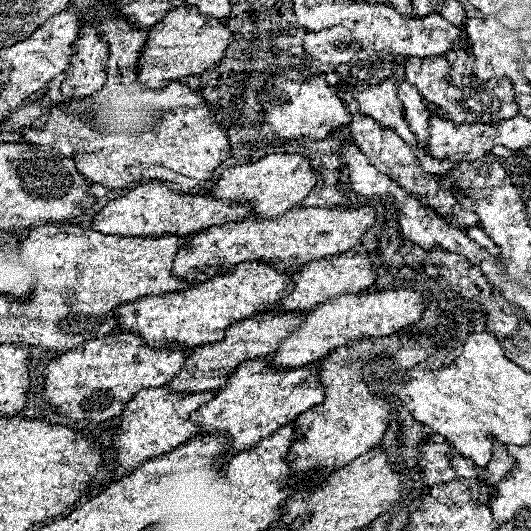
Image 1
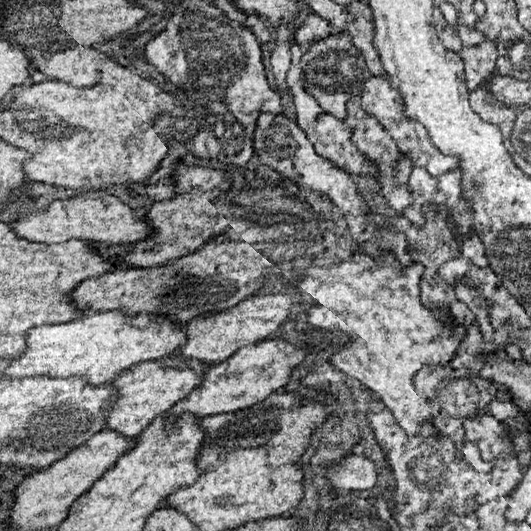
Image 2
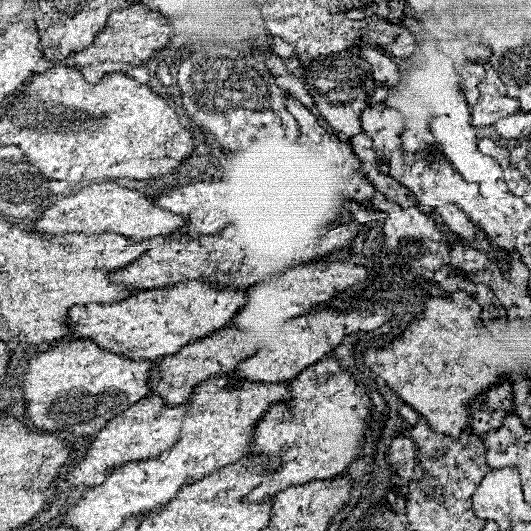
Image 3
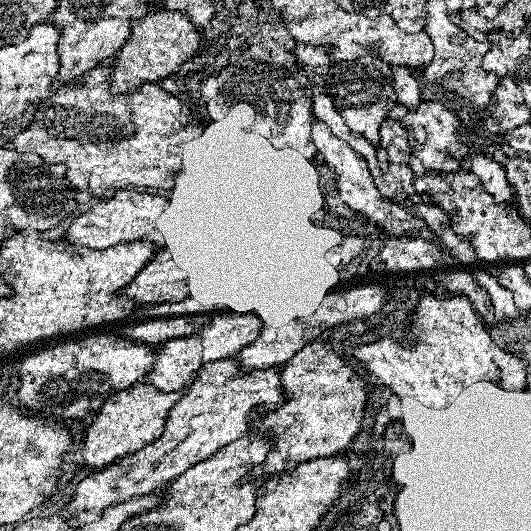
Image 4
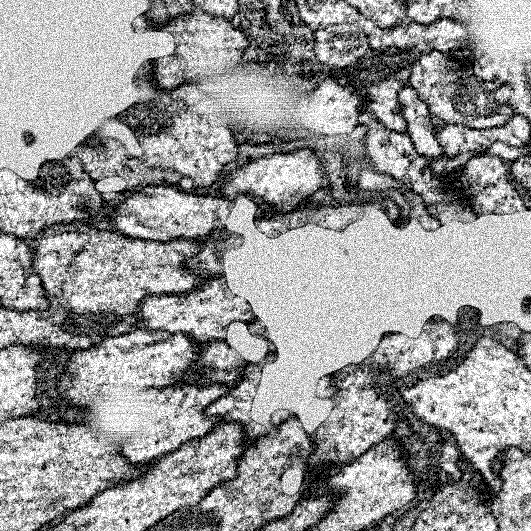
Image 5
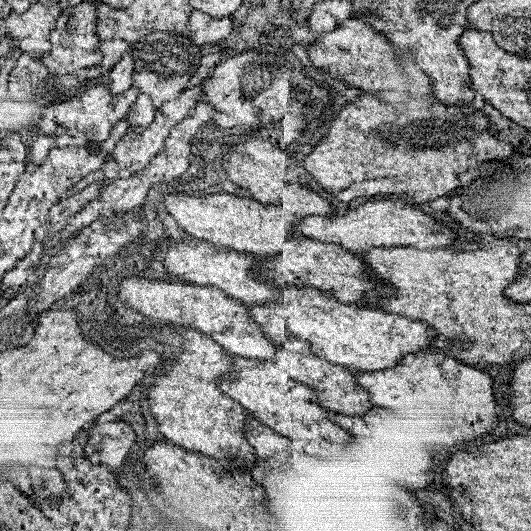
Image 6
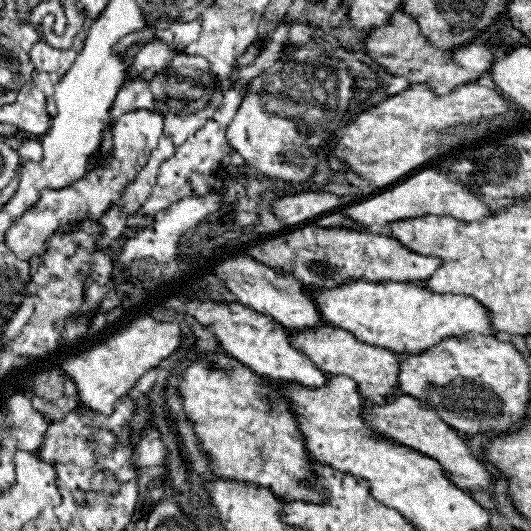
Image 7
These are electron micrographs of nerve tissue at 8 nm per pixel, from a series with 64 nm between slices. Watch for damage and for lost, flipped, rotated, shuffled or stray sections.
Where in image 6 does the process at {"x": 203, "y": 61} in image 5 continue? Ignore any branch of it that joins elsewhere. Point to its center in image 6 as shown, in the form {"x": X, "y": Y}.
{"x": 365, "y": 59}

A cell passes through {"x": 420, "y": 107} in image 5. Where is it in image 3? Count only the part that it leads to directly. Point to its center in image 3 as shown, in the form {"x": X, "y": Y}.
{"x": 384, "y": 70}

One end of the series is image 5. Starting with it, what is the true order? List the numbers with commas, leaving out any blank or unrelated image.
5, 1, 6, 4, 3, 7, 2

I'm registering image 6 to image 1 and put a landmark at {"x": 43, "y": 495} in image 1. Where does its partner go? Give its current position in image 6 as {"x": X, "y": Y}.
{"x": 487, "y": 511}

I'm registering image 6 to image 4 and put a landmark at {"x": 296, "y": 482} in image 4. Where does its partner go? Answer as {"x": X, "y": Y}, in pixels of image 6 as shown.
{"x": 231, "y": 482}

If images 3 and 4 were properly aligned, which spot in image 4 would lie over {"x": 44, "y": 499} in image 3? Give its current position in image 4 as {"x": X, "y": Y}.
{"x": 28, "y": 492}

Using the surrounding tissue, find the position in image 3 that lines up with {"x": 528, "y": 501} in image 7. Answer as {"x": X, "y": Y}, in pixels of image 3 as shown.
{"x": 13, "y": 505}

